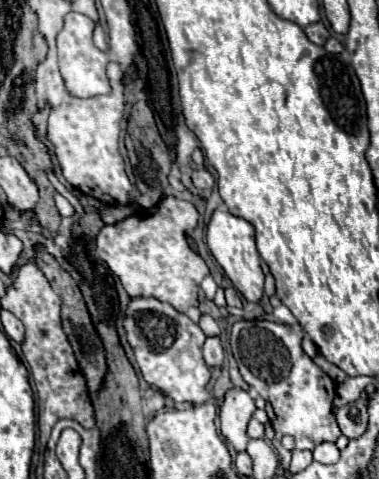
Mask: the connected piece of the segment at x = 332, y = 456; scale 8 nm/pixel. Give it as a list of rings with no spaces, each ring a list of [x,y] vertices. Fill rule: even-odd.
[[[320,443],[312,451],[312,455],[314,455],[314,461],[318,461],[318,463],[336,463],[340,457],[340,451],[334,443]]]

